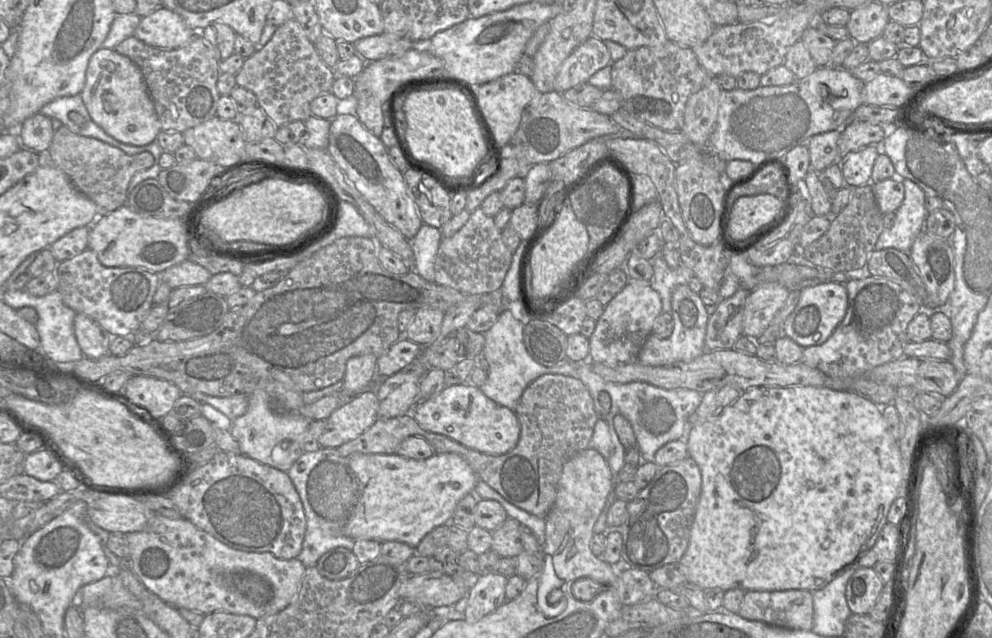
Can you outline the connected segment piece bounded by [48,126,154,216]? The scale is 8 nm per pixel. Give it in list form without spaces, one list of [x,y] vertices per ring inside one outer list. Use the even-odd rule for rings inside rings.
[[[66,126],[54,132],[48,152],[51,163],[65,172],[73,185],[95,203],[97,216],[104,216],[127,205],[127,188],[132,176],[150,168],[154,162],[149,152],[128,155],[98,139],[76,135]]]

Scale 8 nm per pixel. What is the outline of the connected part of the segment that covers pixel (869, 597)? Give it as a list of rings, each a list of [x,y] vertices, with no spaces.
[[[873,567],[858,568],[846,584],[845,596],[853,614],[867,615],[880,597],[884,582]]]

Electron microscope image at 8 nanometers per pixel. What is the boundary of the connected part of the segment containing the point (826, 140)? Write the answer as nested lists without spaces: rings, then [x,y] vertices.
[[[841,130],[815,135],[807,142],[811,169],[821,172],[839,159],[838,141]]]

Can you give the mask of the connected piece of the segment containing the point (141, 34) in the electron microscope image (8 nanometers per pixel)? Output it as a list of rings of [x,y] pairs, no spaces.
[[[160,6],[141,18],[133,36],[156,48],[175,49],[188,44],[196,33],[180,15]]]

